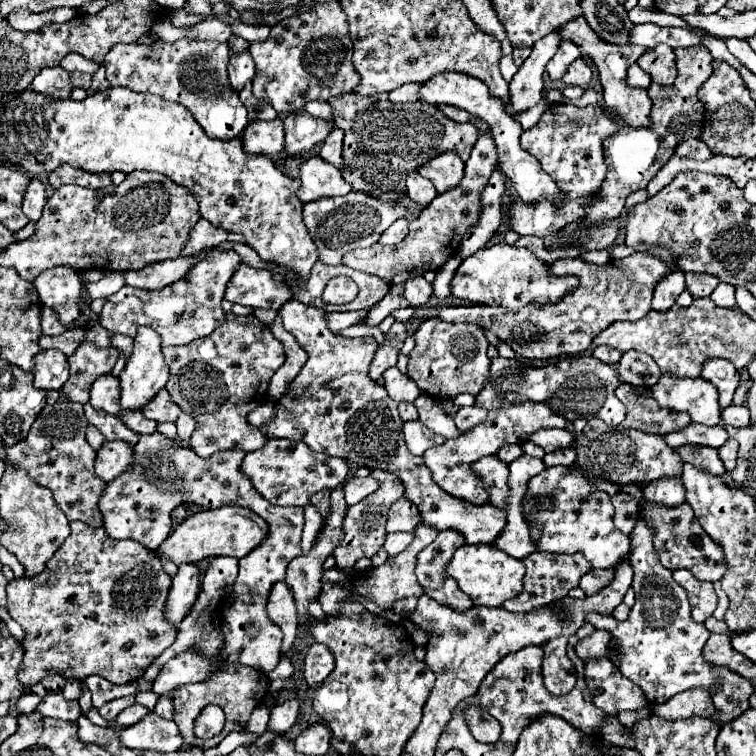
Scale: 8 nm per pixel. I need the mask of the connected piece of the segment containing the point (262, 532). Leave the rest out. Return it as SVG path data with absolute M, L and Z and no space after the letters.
M220 507L186 517L156 549L156 555L176 565L198 563L206 557L220 557L220 555L230 555L240 559L248 555L252 549L256 549L266 539L266 535L268 535L268 523L262 517L258 517L254 511L246 507Z

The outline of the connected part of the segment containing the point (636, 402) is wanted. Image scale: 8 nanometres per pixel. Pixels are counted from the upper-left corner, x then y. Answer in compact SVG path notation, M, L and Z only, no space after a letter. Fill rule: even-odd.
M622 383L616 389L616 395L626 403L628 409L626 419L620 427L638 429L646 433L656 433L660 427L660 435L664 435L680 431L690 423L690 417L686 413L670 413L668 409L658 407L658 403L652 399L650 389Z

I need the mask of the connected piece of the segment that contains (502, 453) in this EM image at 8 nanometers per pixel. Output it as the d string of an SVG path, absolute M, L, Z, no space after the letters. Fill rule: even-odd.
M502 445L496 455L498 455L504 463L510 463L510 461L514 461L516 457L522 455L522 449L520 449L520 445Z

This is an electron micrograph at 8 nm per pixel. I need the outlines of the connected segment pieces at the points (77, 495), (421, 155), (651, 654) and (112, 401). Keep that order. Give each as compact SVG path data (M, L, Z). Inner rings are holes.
M58 401L56 405L46 405L30 427L26 439L18 441L18 445L6 447L6 467L26 469L32 481L38 481L38 485L48 487L54 495L56 505L62 509L68 521L86 521L88 525L104 527L102 513L98 509L98 499L106 489L106 483L94 473L96 451L88 445L84 437L86 425L88 421L80 403Z
M344 93L328 103L334 109L334 123L344 129L342 159L346 165L342 177L354 191L374 193L382 201L400 201L406 195L406 173L416 171L418 165L440 153L452 151L466 161L478 137L478 129L472 123L454 123L436 107L422 101L394 105L388 101L388 93L370 97Z
M638 519L630 537L628 563L634 569L632 587L636 591L636 603L630 609L626 621L610 621L610 615L588 613L586 621L596 629L606 629L614 637L618 655L612 659L624 677L634 681L652 705L664 703L676 693L686 689L706 689L712 695L714 707L720 711L714 721L728 723L748 709L748 697L754 687L746 677L732 673L730 669L706 665L702 659L702 647L710 637L704 623L696 623L690 617L690 603L686 591L674 581L672 571L658 561L658 553L652 545L654 529L646 525L646 519Z
M102 375L94 381L90 389L90 405L94 409L102 409L106 413L118 415L120 413L120 385L118 377Z

